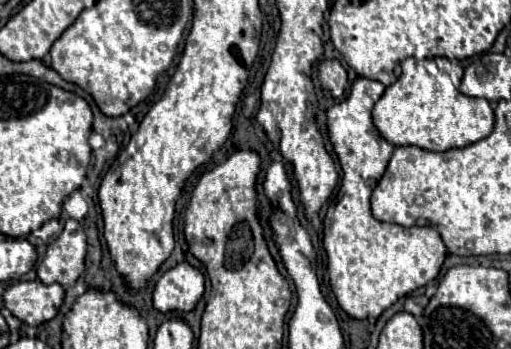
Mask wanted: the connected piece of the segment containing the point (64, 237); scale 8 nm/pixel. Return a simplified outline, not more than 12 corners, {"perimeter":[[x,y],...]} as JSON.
{"perimeter":[[68,219],[36,267],[42,283],[70,287],[84,271],[86,235]]}

